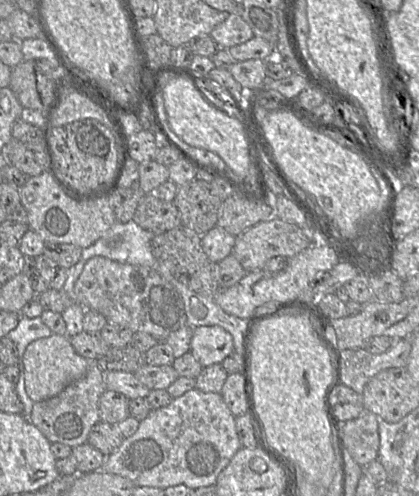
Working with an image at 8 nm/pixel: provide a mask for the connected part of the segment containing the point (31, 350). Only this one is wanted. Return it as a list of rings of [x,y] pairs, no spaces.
[[[53,333],[49,337],[39,338],[28,344],[23,355],[25,391],[34,403],[50,399],[70,383],[82,378],[89,362],[75,352],[67,335]]]

